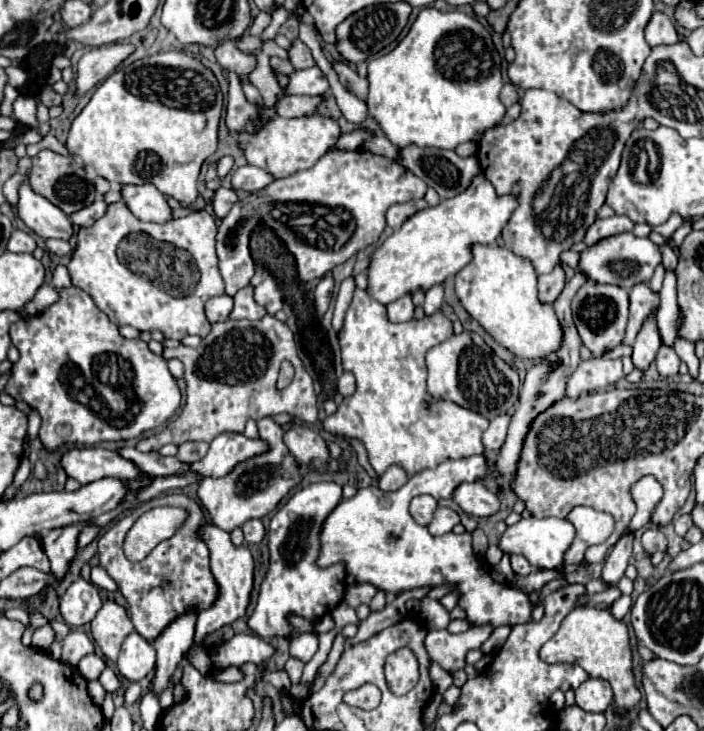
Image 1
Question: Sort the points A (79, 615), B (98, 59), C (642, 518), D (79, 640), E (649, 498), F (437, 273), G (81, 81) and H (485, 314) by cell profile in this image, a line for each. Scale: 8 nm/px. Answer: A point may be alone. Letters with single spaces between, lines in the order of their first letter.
A
B G
C E
D
F
H

